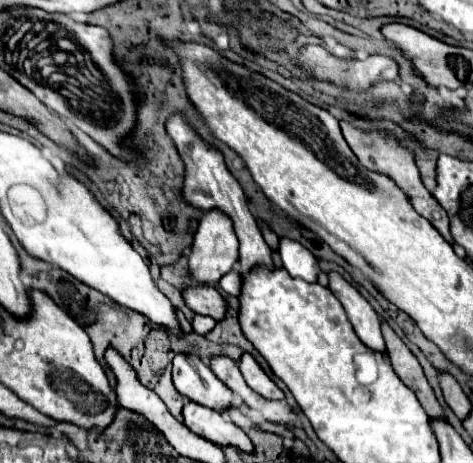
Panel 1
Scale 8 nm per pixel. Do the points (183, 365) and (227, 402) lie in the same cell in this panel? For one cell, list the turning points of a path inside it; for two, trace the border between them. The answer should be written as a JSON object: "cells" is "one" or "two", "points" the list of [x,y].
{"cells":"one","points":[[207,395]]}

